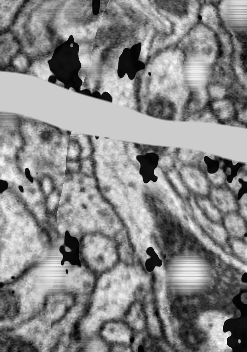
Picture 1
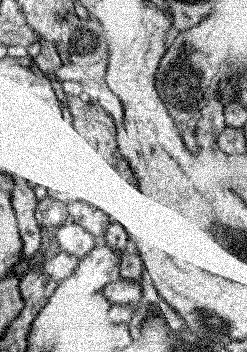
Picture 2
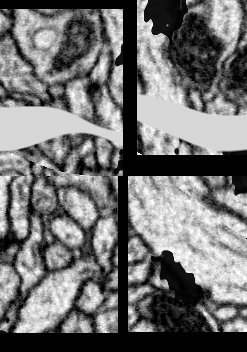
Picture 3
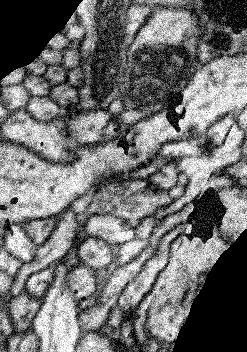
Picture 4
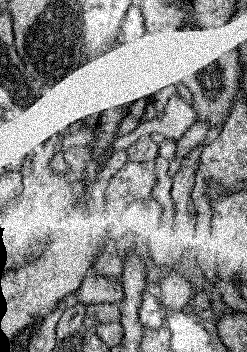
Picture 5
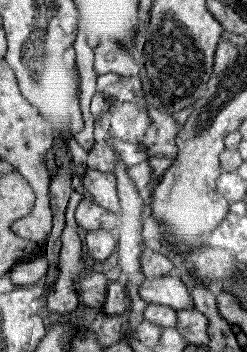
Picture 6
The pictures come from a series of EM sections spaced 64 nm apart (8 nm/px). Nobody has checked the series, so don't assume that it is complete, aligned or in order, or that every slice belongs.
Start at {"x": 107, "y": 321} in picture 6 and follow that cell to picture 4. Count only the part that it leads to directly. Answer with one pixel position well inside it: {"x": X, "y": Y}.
{"x": 22, "y": 310}

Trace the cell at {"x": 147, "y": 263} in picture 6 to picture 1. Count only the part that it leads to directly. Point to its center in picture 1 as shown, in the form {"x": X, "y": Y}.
{"x": 134, "y": 319}

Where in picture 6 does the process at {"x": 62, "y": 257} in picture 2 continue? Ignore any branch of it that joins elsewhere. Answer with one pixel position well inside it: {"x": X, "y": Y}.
{"x": 91, "y": 287}

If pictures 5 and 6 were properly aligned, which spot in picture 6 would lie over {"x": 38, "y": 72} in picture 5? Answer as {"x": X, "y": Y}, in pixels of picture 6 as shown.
{"x": 187, "y": 102}

